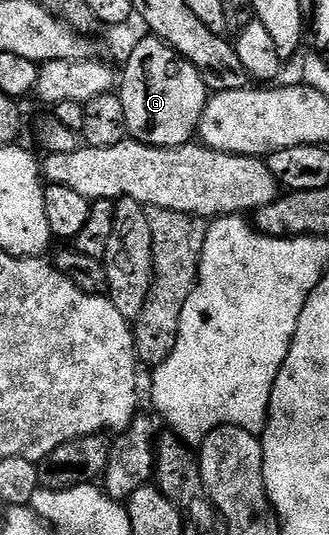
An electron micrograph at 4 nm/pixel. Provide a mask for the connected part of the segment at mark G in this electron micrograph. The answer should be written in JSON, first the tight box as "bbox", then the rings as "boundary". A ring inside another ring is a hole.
{"bbox":[118,36,210,146],"boundary":[[[155,36],[141,38],[118,78],[118,95],[125,109],[127,133],[147,146],[187,146],[197,137],[202,112],[210,97],[198,68]]]}

